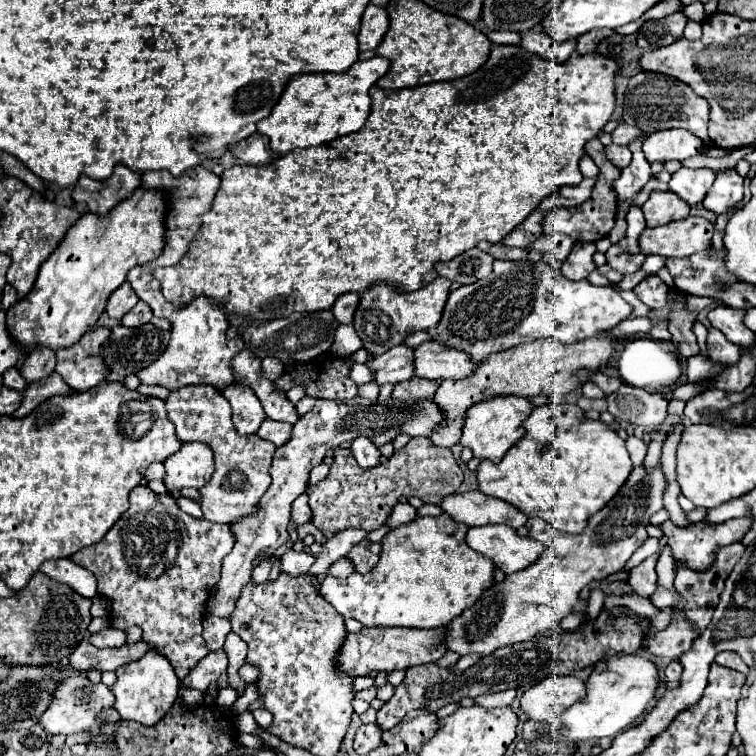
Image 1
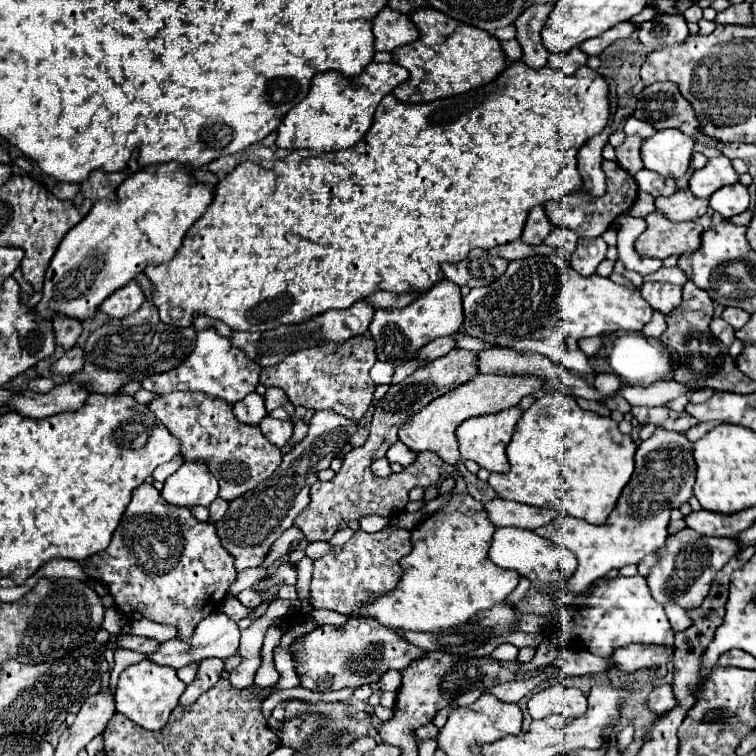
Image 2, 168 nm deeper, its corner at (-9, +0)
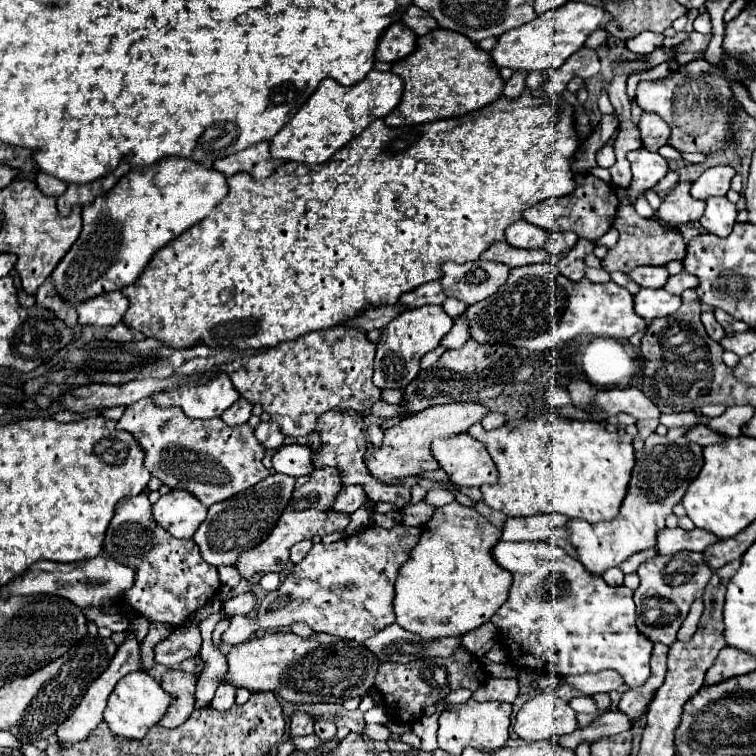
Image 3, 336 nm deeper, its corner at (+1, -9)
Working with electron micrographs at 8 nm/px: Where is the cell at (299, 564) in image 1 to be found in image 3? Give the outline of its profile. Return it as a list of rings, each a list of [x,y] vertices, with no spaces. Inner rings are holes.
[[[247,592],[247,594],[241,594],[241,596],[235,596],[235,598],[229,598],[225,604],[223,604],[227,616],[247,616],[253,608],[255,608],[255,594],[253,592]]]

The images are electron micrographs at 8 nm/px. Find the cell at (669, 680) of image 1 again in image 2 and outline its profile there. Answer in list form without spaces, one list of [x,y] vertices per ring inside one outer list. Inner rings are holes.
[[[657,685],[649,697],[647,697],[647,707],[655,713],[655,715],[661,715],[663,711],[669,711],[673,709],[675,705],[675,697],[673,697],[673,689],[671,685]]]

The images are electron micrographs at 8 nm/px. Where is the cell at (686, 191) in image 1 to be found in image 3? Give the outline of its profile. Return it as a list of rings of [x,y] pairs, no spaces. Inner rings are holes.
[[[719,164],[713,168],[707,168],[691,186],[691,196],[697,200],[707,200],[709,196],[725,196],[731,184],[731,178],[735,176],[731,166]]]

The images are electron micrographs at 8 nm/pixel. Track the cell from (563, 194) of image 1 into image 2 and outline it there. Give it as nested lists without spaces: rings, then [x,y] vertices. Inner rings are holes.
[[[605,127],[603,133],[597,137],[591,137],[577,153],[577,163],[579,163],[579,173],[583,177],[583,189],[593,193],[595,197],[601,197],[605,191],[605,173],[601,169],[603,163],[603,147],[607,145],[607,139],[611,135],[611,129]]]

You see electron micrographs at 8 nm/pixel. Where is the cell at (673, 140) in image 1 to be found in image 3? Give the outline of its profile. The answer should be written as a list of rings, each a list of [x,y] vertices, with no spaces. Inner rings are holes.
[[[645,148],[629,152],[627,158],[631,162],[633,180],[625,188],[625,194],[627,194],[629,202],[635,204],[643,190],[653,188],[669,172],[669,164],[659,152],[651,152],[651,150],[645,150]]]

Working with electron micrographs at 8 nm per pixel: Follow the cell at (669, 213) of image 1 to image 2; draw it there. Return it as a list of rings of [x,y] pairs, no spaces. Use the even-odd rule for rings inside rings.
[[[679,189],[669,197],[657,197],[655,207],[671,221],[695,221],[707,211],[709,199],[699,199],[689,189]]]

